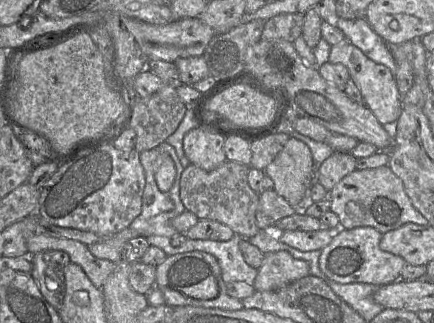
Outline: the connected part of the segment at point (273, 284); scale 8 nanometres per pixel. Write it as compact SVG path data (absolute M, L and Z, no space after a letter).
M287 251L273 252L266 255L258 269L254 288L257 291L274 291L309 275L310 266L306 261L294 258Z

